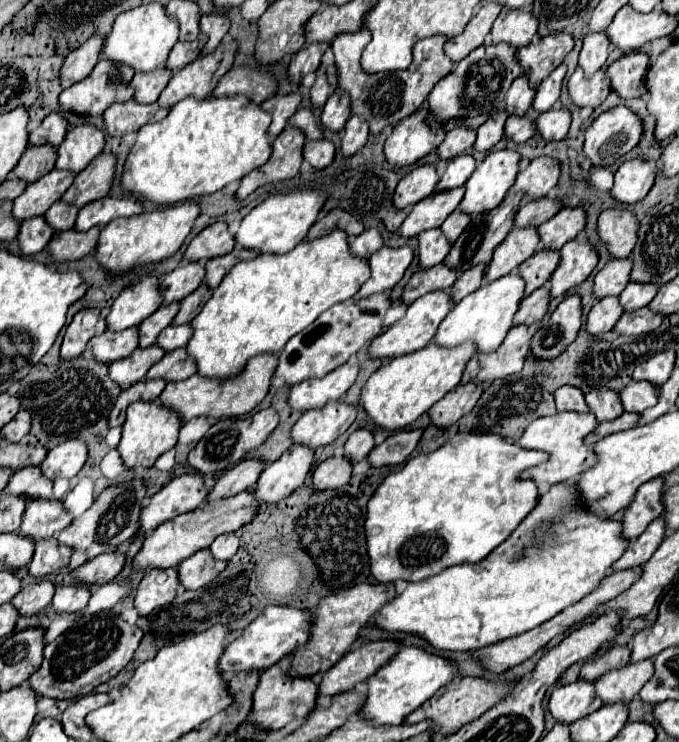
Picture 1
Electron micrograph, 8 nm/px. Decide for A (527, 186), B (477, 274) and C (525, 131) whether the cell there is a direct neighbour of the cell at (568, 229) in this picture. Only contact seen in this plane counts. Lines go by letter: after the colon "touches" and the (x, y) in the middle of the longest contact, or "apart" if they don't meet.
A: apart
B: apart
C: apart

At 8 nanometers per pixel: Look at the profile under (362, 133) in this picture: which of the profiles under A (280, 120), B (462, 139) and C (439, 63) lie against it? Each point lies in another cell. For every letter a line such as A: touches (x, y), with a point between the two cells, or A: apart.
A: apart
B: apart
C: touches (364, 122)

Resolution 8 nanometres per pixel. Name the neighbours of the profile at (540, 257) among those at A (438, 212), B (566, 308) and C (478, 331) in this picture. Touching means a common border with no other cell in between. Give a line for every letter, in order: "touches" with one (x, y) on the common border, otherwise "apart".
A: apart
B: apart
C: touches (523, 279)

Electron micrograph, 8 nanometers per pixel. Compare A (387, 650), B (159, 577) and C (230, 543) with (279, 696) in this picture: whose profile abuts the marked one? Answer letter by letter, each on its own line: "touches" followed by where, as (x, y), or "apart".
A: touches (318, 687)
B: apart
C: apart

